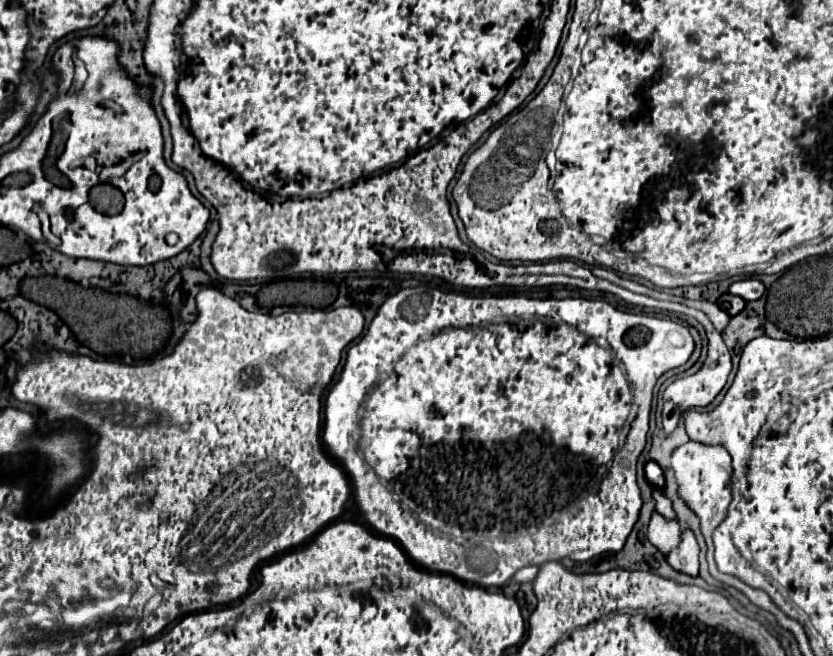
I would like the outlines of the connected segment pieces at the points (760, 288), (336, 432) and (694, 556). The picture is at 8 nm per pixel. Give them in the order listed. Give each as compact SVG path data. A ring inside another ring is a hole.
M742 279L730 285L730 293L742 297L744 301L756 301L764 293L764 285L758 279Z
M414 287L414 289L402 289L402 291L398 291L396 295L392 295L390 299L386 299L384 303L382 303L382 307L378 309L378 313L376 313L376 317L372 319L372 323L370 323L370 327L368 327L368 331L366 331L366 335L356 343L356 345L352 345L350 349L348 349L348 355L346 355L346 363L344 363L344 367L342 367L342 373L340 373L340 377L338 377L338 381L330 387L330 393L328 393L328 397L326 397L326 407L324 407L324 413L326 413L326 423L324 423L324 445L326 445L326 449L340 461L340 465L344 467L344 471L348 473L348 477L350 477L350 481L352 481L352 487L354 487L354 497L358 497L358 505L360 505L360 509L362 509L362 513L366 515L366 519L368 519L368 523L376 529L376 531L380 531L382 535L386 535L386 537L392 537L394 541L398 541L400 543L400 547L406 551L406 555L418 565L418 567L422 567L422 569L426 569L426 571L434 571L434 573L448 573L448 575L454 575L454 577L458 577L460 581L466 581L466 583L472 583L472 585L480 585L480 587L500 587L502 583L506 583L508 581L508 577L516 571L516 569L520 569L520 567L526 567L526 565L542 565L542 563L546 563L546 561L560 561L560 559L564 559L564 557L570 557L570 559L574 559L574 561L588 561L588 559L592 559L594 555L600 555L600 553L606 553L606 551L620 551L622 549L622 545L624 545L624 541L626 541L626 537L630 535L630 531L632 531L632 527L634 527L634 523L636 523L636 519L638 519L638 511L640 511L640 507L642 507L642 499L640 499L640 489L638 489L638 485L636 485L636 459L638 459L638 455L642 453L642 449L644 449L644 445L646 445L646 433L648 433L648 417L650 417L650 401L652 401L652 389L654 389L654 385L656 385L656 381L658 381L658 377L662 375L662 373L666 373L666 371L670 371L670 369L676 369L676 367L680 367L680 365L684 365L686 361L688 361L688 357L690 357L690 353L692 353L692 349L694 349L694 341L692 341L692 337L690 337L690 333L688 333L688 329L682 325L682 323L676 323L676 321L672 321L672 319L660 319L655 315L647 314L647 313L630 313L630 312L622 312L618 311L618 309L614 309L612 305L608 305L606 301L590 301L590 299L528 299L528 297L494 297L489 295L484 296L471 296L459 292L452 291L454 293L444 293L444 291L440 291L440 289L430 289L430 287ZM534 303L590 303L590 307L586 307L586 309L578 309L578 311L574 311L574 313L568 313L570 309L564 309L564 311L560 311L558 309L558 313L556 313L556 309L552 307L550 309L550 313L548 313L548 317L538 317L538 315L534 315L534 313L530 313L530 311L522 311L522 315L512 315L510 311L500 311L502 307L514 307L516 305L516 309L526 309L528 305L534 305ZM578 331L582 333L582 331L590 331L590 335L594 335L594 337L604 337L606 341L608 341L608 347L606 347L606 343L602 343L602 339L594 339L594 337L588 337L588 335L578 335ZM636 399L636 405L638 405L638 413L636 413L636 417L634 417L634 421L632 421L632 427L630 427L630 431L628 431L628 435L626 435L626 443L620 447L620 441L618 441L618 433L620 433L620 429L622 429L622 425L626 423L626 419L628 419L628 413L630 413L630 407L632 407L632 401ZM358 425L362 427L362 451L364 451L364 455L360 453L360 441L358 439L354 439L354 431L358 429ZM378 477L380 479L384 479L386 481L386 487L384 485L380 485L380 481L378 481ZM472 535L476 536L475 541L470 541L468 537L472 537ZM456 541L470 541L468 545L462 547L460 543L456 543Z
M682 529L680 543L668 553L666 561L678 571L698 575L698 543L692 529Z

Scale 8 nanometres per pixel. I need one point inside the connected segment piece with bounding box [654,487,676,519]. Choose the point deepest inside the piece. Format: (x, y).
(664, 506)

